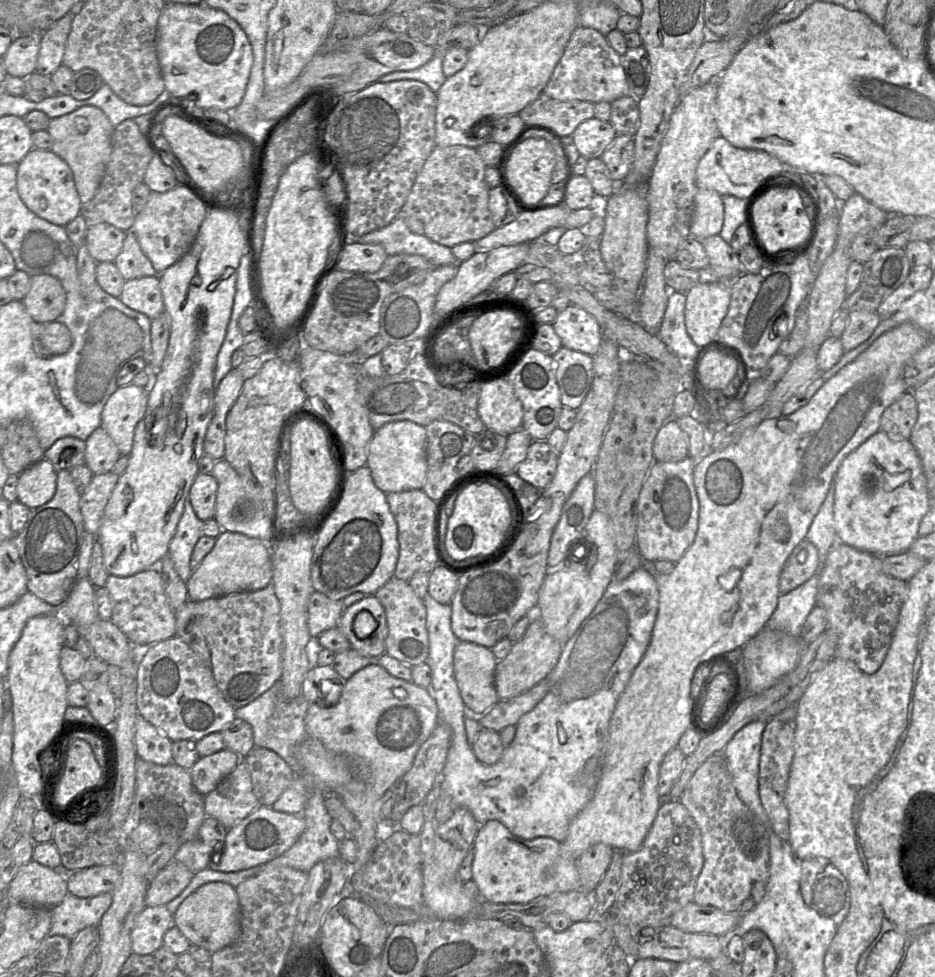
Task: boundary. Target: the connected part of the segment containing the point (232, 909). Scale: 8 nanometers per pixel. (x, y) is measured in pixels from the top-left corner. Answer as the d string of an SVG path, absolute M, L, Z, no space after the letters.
M211 882L199 887L189 895L173 915L173 924L189 940L214 953L235 942L240 936L240 905L233 886Z

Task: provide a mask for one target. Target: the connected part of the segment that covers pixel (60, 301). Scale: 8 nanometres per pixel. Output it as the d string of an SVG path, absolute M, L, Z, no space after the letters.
M40 274L31 277L28 292L22 300L37 323L60 320L66 305L66 291L59 279Z

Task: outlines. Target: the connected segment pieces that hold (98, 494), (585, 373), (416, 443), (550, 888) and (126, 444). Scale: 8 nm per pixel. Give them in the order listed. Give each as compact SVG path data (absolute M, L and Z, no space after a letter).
M113 472L94 475L90 484L81 493L79 506L81 514L83 516L84 530L88 533L97 535L97 541L98 541L98 531L100 528L101 520L104 515L104 509L118 482L119 476L120 475L117 475Z
M561 347L553 356L562 405L577 410L593 380L593 356Z
M409 420L384 424L374 432L366 465L375 485L385 493L422 489L427 474L426 428Z
M490 820L479 826L473 850L472 879L487 902L524 904L539 896L581 890L577 860L564 858L561 843L553 838L525 840L513 835L500 821Z
M128 384L118 387L102 410L101 427L113 439L121 456L131 453L135 428L145 415L147 402L147 389Z

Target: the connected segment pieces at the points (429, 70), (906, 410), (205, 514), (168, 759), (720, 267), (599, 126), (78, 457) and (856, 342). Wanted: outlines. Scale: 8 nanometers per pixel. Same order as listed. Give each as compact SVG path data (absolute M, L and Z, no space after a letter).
M442 54L436 55L419 68L408 71L395 71L378 79L378 83L387 83L401 80L417 80L425 83L433 92L437 92L446 80L442 70Z
M907 391L884 410L880 430L893 438L909 439L917 418L916 399L912 391Z
M198 473L189 491L194 512L201 521L213 519L216 508L218 482L212 474Z
M140 716L136 722L134 743L137 758L163 766L173 763L172 741Z
M713 235L701 240L701 243L709 257L710 266L720 279L731 281L744 272L739 259L738 252L735 251L720 236Z
M594 117L580 123L571 134L579 154L587 160L601 158L616 136L617 132L609 121Z
M72 436L62 437L45 450L44 458L48 459L54 469L70 471L72 468L85 463L86 443Z
M850 311L848 324L840 338L844 351L848 352L865 342L879 323L880 318L876 312Z

